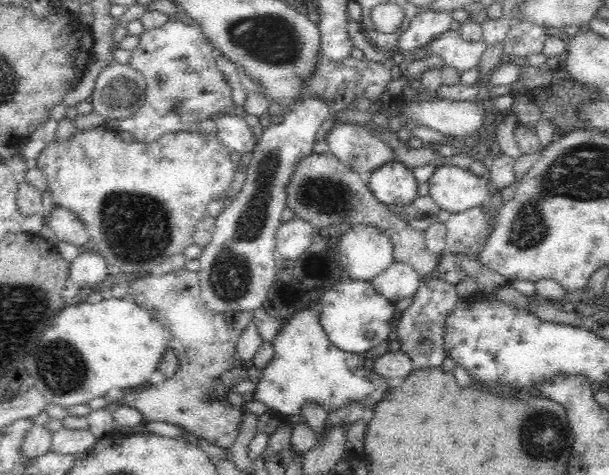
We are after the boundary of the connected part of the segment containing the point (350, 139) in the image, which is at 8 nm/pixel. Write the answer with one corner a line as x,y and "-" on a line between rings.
349,122
331,123
324,140
328,144
328,152
360,174
374,172
394,156
389,144
372,135
365,127

